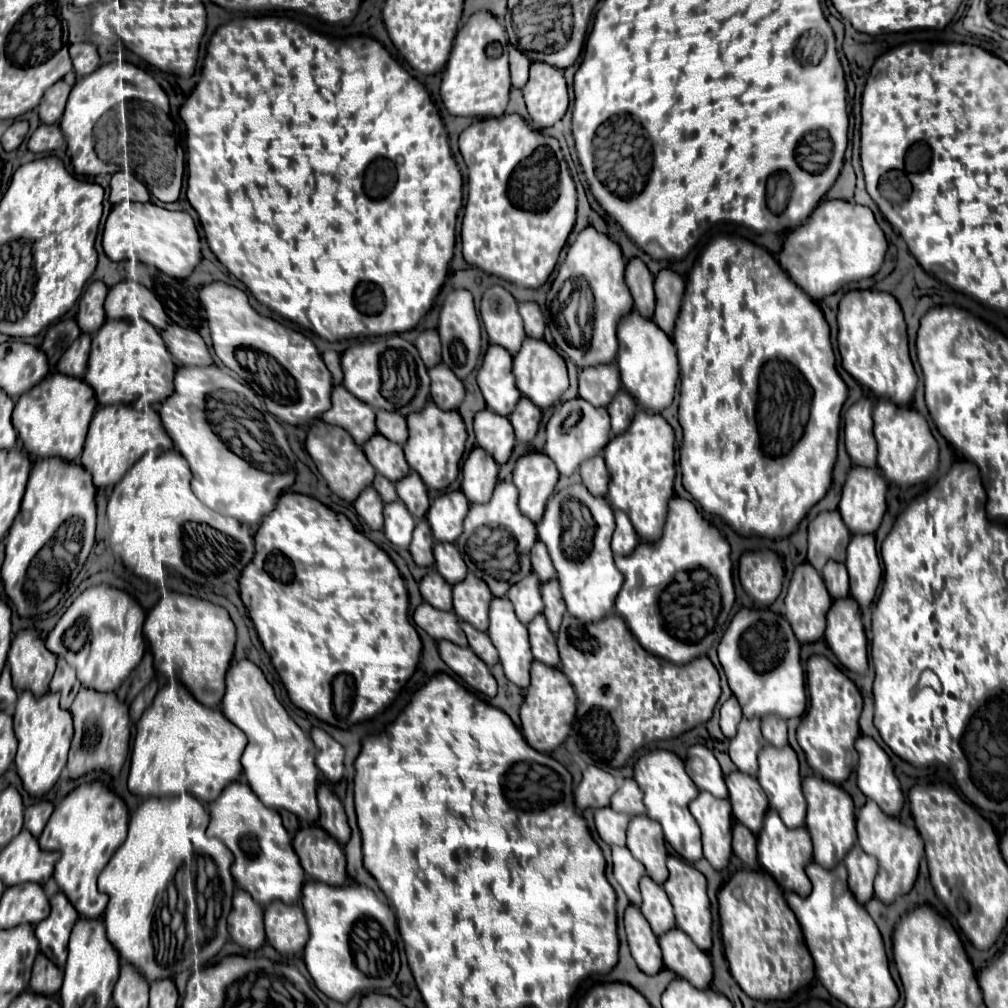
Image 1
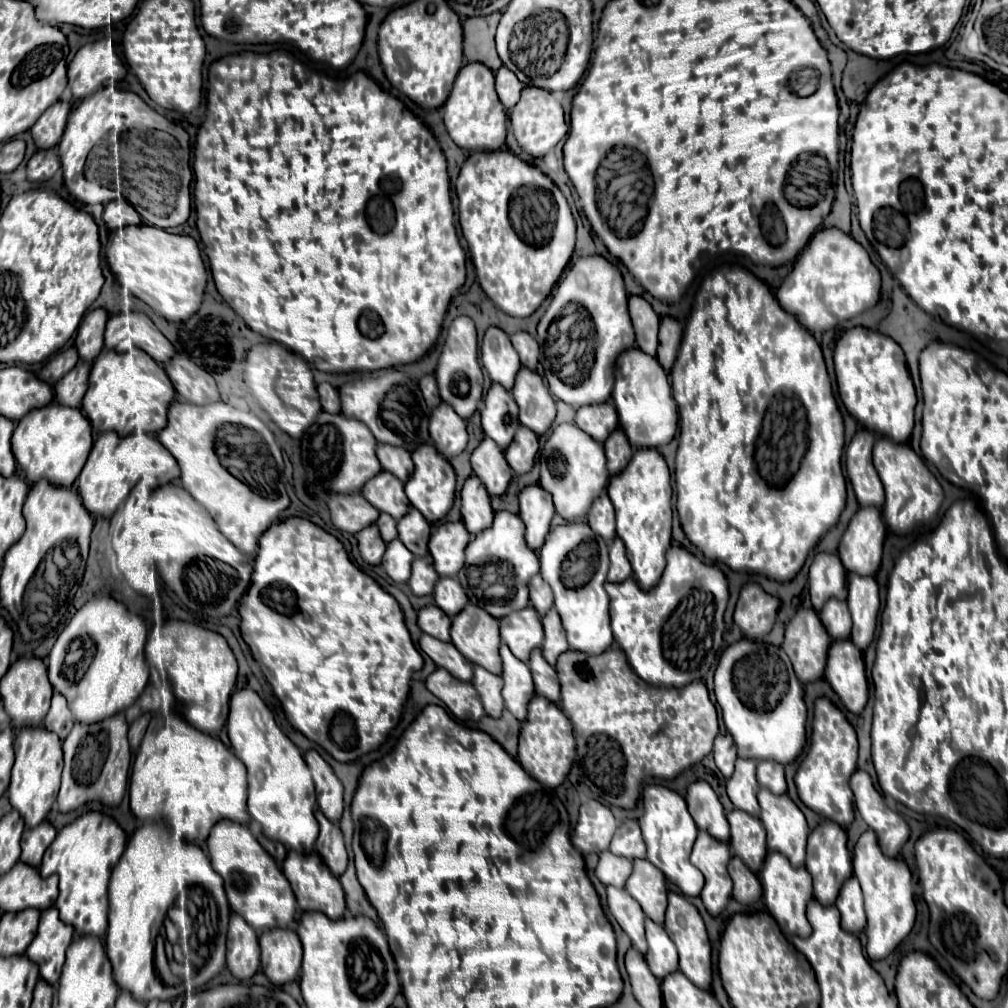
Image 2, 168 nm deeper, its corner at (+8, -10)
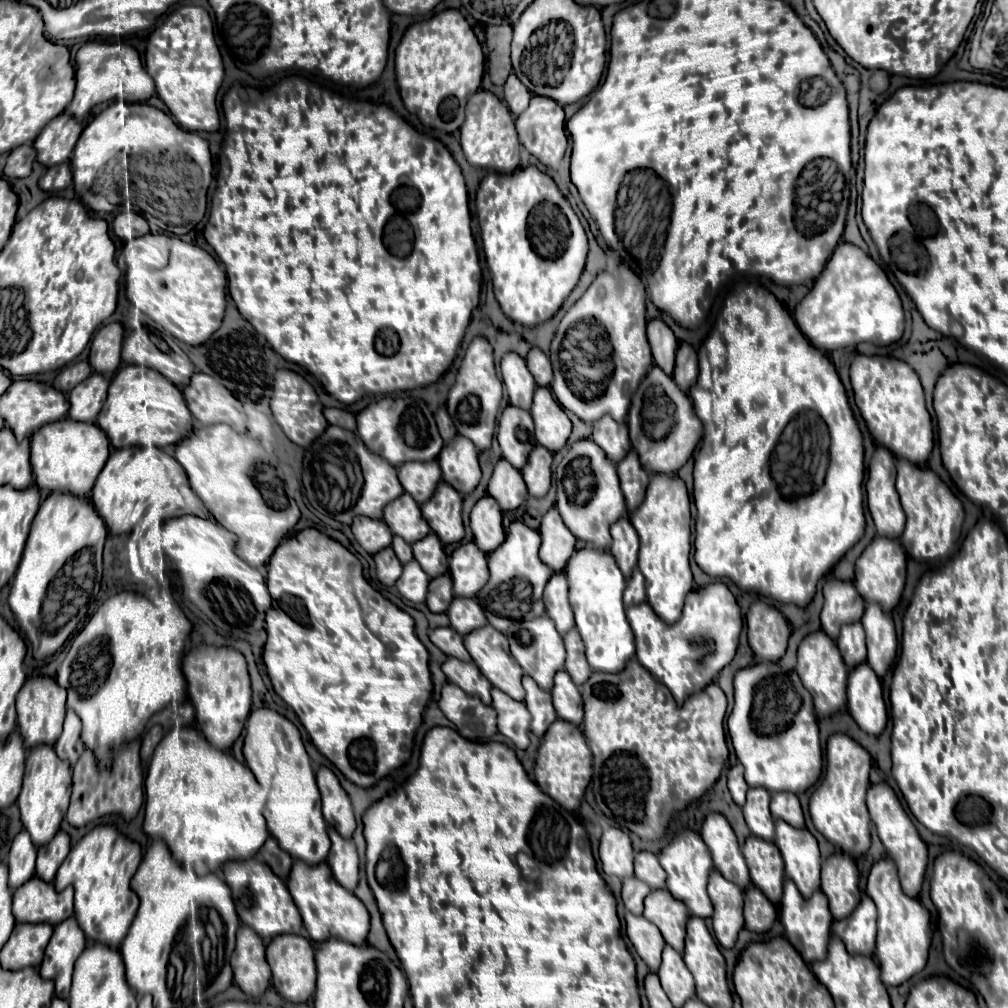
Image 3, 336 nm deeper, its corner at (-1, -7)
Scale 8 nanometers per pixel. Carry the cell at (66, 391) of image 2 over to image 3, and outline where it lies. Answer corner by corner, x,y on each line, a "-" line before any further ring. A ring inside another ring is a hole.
92,372
88,380
82,380
72,388
68,394
70,398
70,412
68,416
72,420
82,420
82,422
96,422
96,416
106,400
106,390
108,390
110,378
98,372

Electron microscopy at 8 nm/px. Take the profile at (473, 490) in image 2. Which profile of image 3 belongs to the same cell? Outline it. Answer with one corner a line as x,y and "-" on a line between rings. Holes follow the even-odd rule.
484,494
482,498
478,498
478,502
472,506
470,528
476,544
486,554
496,550
504,542
502,512
490,494

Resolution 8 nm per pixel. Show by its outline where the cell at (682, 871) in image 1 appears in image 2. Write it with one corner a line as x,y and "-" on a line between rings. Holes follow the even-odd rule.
669,893
669,907
667,907
667,919
665,919
665,931
671,937
671,941
677,947
679,953
679,969
681,973
699,989
711,991
713,983
713,967
711,967
711,945
709,937
703,925
703,919
699,911
689,903
689,899
683,899
683,895

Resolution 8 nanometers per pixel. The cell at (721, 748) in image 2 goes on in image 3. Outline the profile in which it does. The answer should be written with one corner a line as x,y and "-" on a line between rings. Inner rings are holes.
738,762
736,766
732,766
728,770
728,790
740,806
746,800
746,788
748,788
748,784
744,784
744,766

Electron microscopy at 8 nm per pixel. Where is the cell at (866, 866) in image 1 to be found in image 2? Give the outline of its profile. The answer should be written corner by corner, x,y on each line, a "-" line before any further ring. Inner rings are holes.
849,877
845,881
835,907
841,913
841,927
851,935
859,935
865,927
865,909
863,909
863,891
855,877

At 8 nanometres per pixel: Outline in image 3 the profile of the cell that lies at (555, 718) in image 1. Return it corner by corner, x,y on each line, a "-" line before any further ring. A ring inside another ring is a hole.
556,718
550,724
548,732
544,734
542,744
536,752
536,762
534,762
536,784
542,788
542,792
546,792
566,810
576,810
590,782
590,776
592,776
592,752
586,744
584,732
576,728
576,724
568,724
568,720

